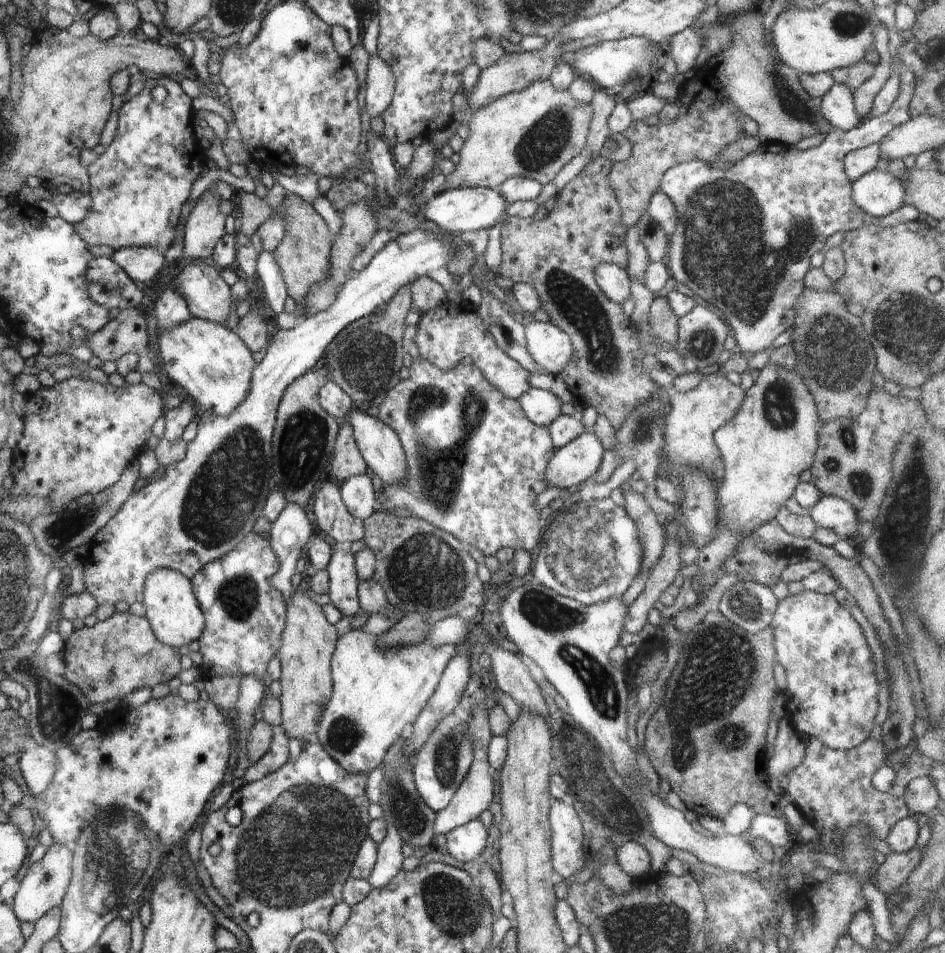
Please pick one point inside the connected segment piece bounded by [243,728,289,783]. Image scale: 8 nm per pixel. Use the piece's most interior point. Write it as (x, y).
(277, 755)

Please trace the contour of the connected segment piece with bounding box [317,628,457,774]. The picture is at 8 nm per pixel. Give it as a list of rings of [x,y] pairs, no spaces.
[[[351,629],[337,640],[331,656],[333,691],[317,736],[322,748],[346,772],[368,774],[409,732],[457,648],[453,644],[433,645],[430,641],[399,647],[390,647],[386,642],[381,647],[376,636],[362,629]]]

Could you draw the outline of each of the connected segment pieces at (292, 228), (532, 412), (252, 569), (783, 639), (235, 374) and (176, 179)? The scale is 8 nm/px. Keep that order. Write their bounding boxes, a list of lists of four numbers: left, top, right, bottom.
[[273,193,333,316],[518,387,561,427],[191,531,287,680],[770,590,879,750],[158,317,256,416],[75,75,207,253]]

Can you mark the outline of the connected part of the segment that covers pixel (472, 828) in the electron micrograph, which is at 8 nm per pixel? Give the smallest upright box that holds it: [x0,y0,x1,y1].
[443,818,488,862]

